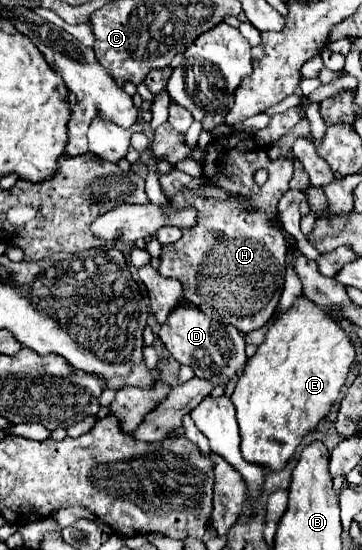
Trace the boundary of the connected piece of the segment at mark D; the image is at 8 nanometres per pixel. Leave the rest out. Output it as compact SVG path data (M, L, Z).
M189 303L179 305L179 307L169 315L167 323L161 325L159 337L161 337L161 341L165 343L165 347L169 349L169 353L171 353L179 363L189 365L199 379L211 381L213 387L219 387L219 385L227 387L229 381L237 377L237 371L239 371L239 369L245 365L245 361L247 361L247 357L245 357L245 341L243 341L243 337L239 335L239 331L237 331L233 325L227 325L227 323L223 323L223 321L217 321L217 319L213 319L213 317L203 315L195 305L189 305Z

